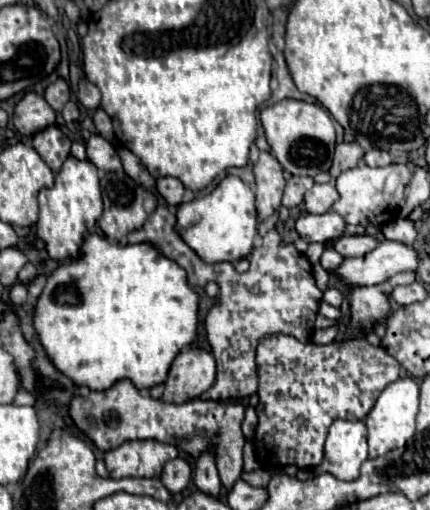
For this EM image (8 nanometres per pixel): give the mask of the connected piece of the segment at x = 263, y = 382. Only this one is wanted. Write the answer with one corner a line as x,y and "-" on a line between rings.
268,334
264,336
264,340
258,344
256,348
256,366
258,366
258,396
260,396
260,402
256,406
256,414
258,414
258,426
256,426
256,436
254,436
254,450
256,450
256,456
260,460
260,466
262,468
272,468
272,464
280,464
280,466
288,466
288,464
294,464
298,468
316,468
322,458
324,458
324,440
328,436
328,428
330,424
336,420
336,418
346,418
346,420
364,420
368,416
368,412
374,408
380,392
398,380
398,374
400,374
400,364
382,348
382,346
372,346
370,342
366,342
364,338
356,338
356,340
342,340
342,342
332,342
332,344
314,344
314,342
308,342
308,344
302,344
298,342
294,336
286,336
286,334

